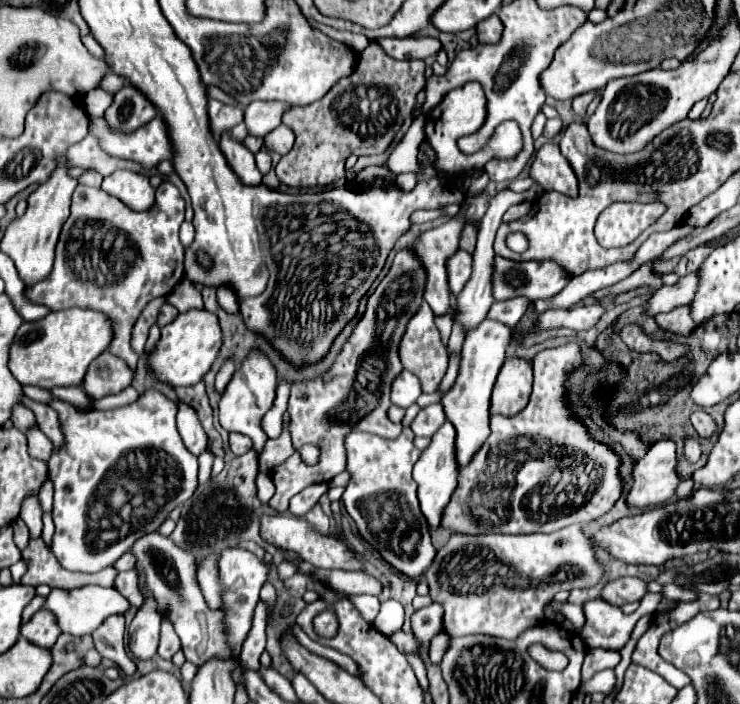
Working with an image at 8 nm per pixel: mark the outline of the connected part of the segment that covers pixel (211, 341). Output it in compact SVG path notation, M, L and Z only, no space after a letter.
M188 310L178 314L174 322L162 328L162 336L156 344L156 350L148 356L150 372L164 384L178 388L178 386L192 386L204 378L204 374L212 368L218 352L222 346L222 330L218 324L218 316L202 310Z

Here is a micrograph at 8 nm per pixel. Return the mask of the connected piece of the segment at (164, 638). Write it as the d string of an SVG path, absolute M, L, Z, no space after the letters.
M164 620L164 622L162 622L162 630L160 630L158 656L164 658L164 660L170 660L178 650L180 650L180 638L176 636L174 628L170 626L170 622Z

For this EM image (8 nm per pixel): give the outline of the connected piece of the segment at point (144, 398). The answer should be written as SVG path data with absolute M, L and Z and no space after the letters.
M150 388L136 402L114 410L80 410L64 400L48 404L56 410L64 444L48 460L48 476L54 484L52 520L56 526L52 552L70 572L100 572L112 566L142 534L154 532L168 514L186 502L198 486L198 458L190 454L176 430L178 404Z

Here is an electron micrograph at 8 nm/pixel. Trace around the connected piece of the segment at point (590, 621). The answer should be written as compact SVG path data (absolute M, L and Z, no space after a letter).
M648 592L640 601L636 612L632 614L624 614L618 606L612 606L602 598L586 600L584 602L586 622L580 630L580 638L590 648L620 650L628 642L637 620L642 614L653 614L662 598L660 593Z

